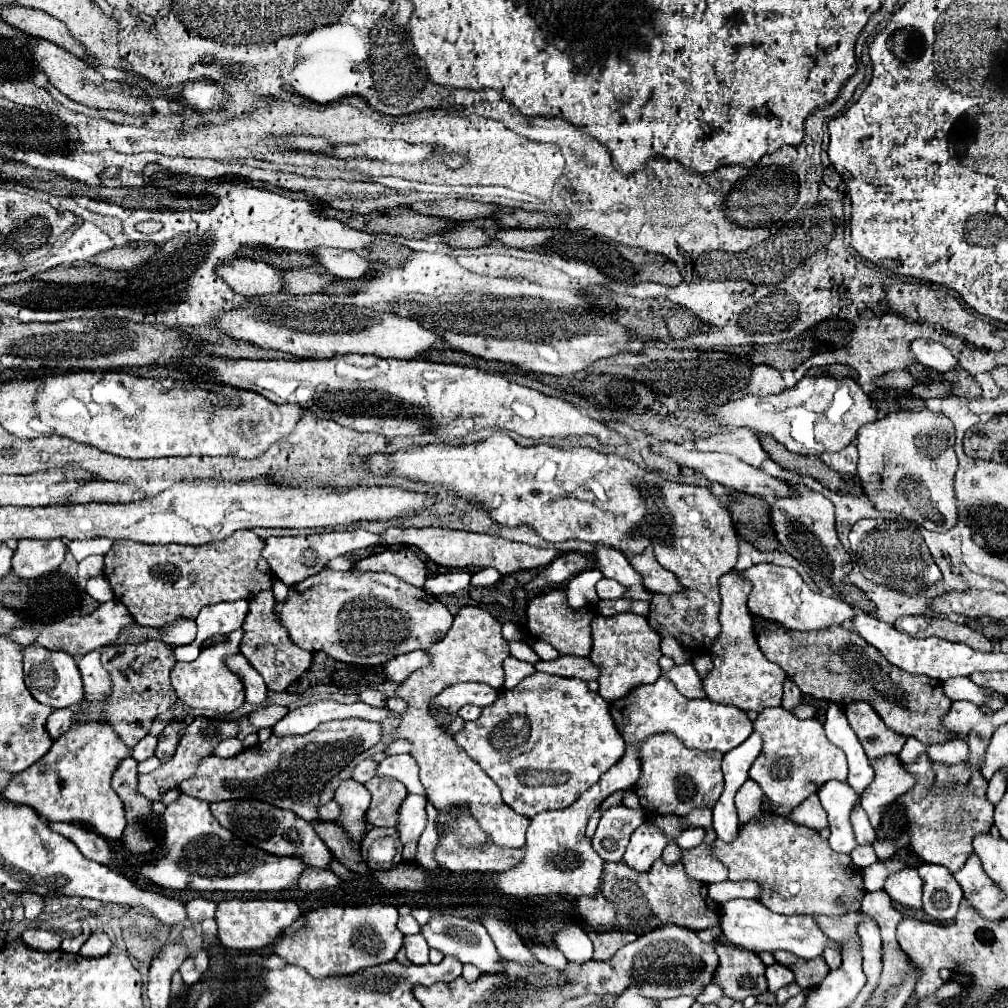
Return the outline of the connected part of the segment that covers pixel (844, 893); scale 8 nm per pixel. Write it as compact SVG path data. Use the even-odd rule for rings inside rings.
M770 813L744 825L732 843L716 839L714 857L728 867L730 881L756 881L762 887L760 903L768 905L776 913L784 915L814 915L824 913L830 917L844 915L846 911L838 905L860 901L864 897L862 875L852 865L850 855L840 855L830 849L828 841L818 831L796 825ZM838 901L838 903L836 903Z

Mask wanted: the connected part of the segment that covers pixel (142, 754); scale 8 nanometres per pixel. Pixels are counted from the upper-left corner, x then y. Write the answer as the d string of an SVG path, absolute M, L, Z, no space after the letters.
M146 735L144 739L140 739L140 741L130 749L130 757L134 757L136 761L144 761L144 759L152 757L152 755L154 755L154 749L156 749L156 743L158 743L156 737Z

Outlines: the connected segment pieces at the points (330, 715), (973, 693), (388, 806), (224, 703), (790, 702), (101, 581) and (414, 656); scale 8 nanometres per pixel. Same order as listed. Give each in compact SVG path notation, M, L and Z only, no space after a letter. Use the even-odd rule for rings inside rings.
M320 701L314 705L304 705L298 707L294 711L290 711L284 719L280 719L274 727L274 731L278 735L302 735L302 733L310 733L312 729L316 729L320 723L324 721L332 721L332 719L348 719L348 717L360 717L360 719L368 719L368 721L378 721L382 723L384 719L390 717L390 709L382 707L372 707L366 703L354 703L354 705L342 705L342 703L334 703L334 701Z
M952 677L948 681L944 681L944 693L952 699L952 701L958 701L958 699L966 699L966 701L972 701L974 705L980 707L980 711L990 717L994 715L994 711L986 705L986 693L982 687L978 687L976 683L972 683L968 677Z
M372 777L366 783L366 789L372 793L372 803L366 811L366 823L372 827L394 827L396 825L396 807L402 803L406 787L390 777Z
M234 631L228 635L224 643L210 645L202 649L196 661L190 663L176 663L172 669L172 685L178 693L178 699L182 699L186 705L194 709L214 709L214 711L234 711L244 701L244 687L236 675L230 675L230 671L224 667L224 657L230 653L238 653L238 645L242 639L242 631Z
M786 679L782 687L784 687L782 707L786 707L786 709L792 709L792 707L796 707L796 705L800 705L800 703L802 703L802 693L800 693L800 689L796 687L796 683L792 683L790 679Z
M94 577L88 581L86 585L86 591L98 601L98 603L104 603L104 601L110 601L114 595L112 595L112 589L110 589L110 583L106 577Z
M412 651L412 653L404 653L404 655L384 663L384 671L390 681L402 683L410 673L426 667L430 661L432 661L432 657L426 651Z

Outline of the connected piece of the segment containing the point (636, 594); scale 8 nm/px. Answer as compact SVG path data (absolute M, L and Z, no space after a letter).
M596 547L594 551L594 561L596 567L604 573L604 577L616 579L624 587L628 587L628 597L630 599L652 599L652 593L644 589L640 575L630 567L628 557L612 547Z

